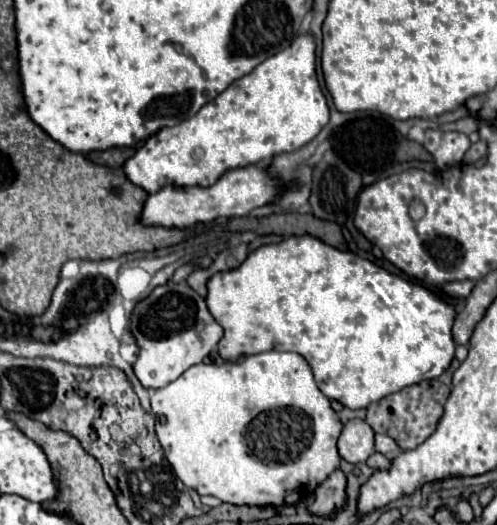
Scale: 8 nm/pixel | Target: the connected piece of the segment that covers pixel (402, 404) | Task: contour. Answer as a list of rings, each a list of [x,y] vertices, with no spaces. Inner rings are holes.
[[[439,379],[423,381],[417,385],[405,387],[403,391],[391,393],[377,403],[371,403],[367,407],[367,423],[375,433],[391,435],[391,439],[399,443],[401,451],[415,449],[435,433],[437,423],[443,415],[443,403],[447,401],[447,397],[449,397],[449,387],[443,385]]]

